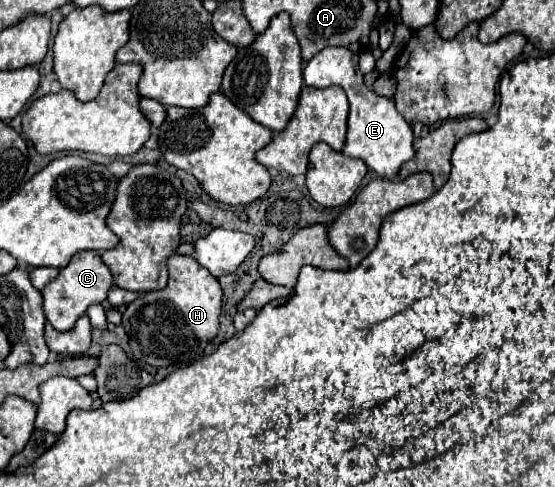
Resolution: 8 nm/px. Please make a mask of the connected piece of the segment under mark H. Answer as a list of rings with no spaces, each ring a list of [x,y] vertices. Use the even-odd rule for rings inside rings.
[[[173,255],[167,261],[169,283],[161,291],[137,297],[123,313],[123,327],[135,359],[155,369],[187,367],[201,359],[205,347],[215,339],[221,315],[223,291],[219,281],[189,255]]]

